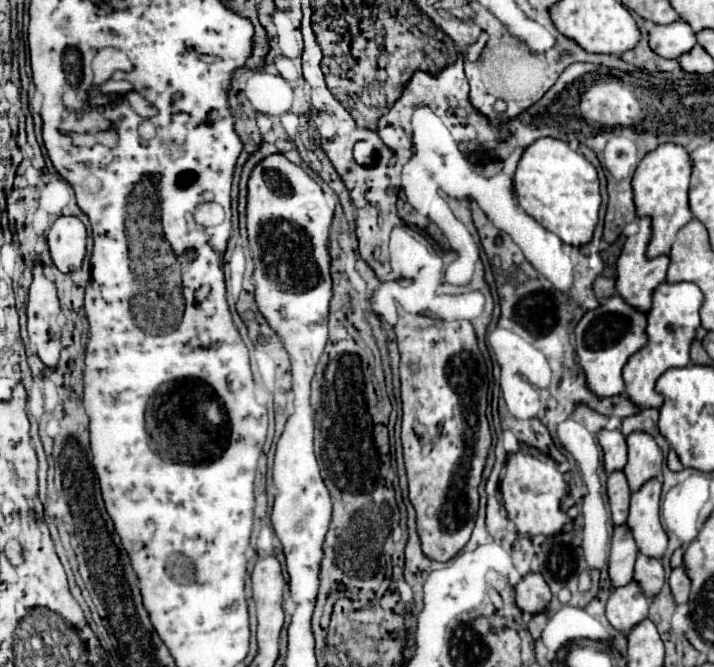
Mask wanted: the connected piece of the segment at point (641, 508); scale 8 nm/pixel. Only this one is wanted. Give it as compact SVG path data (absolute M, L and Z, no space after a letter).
M653 477L631 495L627 525L639 545L639 551L647 553L649 557L663 557L667 549L667 533L659 519L661 489L663 483Z

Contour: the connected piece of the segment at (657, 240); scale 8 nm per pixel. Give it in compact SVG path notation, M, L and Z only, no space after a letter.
M663 143L641 159L641 163L633 175L633 189L635 189L637 215L639 217L647 215L653 219L653 237L651 237L651 245L647 249L649 257L669 253L677 231L693 219L691 209L689 209L691 173L693 173L693 159L691 159L689 151L677 143Z

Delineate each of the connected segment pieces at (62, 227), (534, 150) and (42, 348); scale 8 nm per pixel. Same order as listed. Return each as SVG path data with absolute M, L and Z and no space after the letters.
M59 217L47 233L47 245L51 259L61 273L69 273L81 267L85 257L85 225L77 217Z
M543 137L525 149L515 171L515 193L519 207L563 243L581 247L593 239L601 207L597 171L565 141Z
M37 259L27 301L27 331L31 345L35 345L39 359L47 367L55 367L59 361L61 327L57 325L57 315L59 297L55 281L45 277L43 261Z

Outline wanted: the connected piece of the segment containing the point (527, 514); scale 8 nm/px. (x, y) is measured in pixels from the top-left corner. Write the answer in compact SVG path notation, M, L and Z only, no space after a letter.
M517 451L509 457L505 479L501 481L501 497L509 519L517 525L521 535L555 535L569 525L567 513L561 509L561 499L567 495L567 483L557 463L548 455L529 455Z

